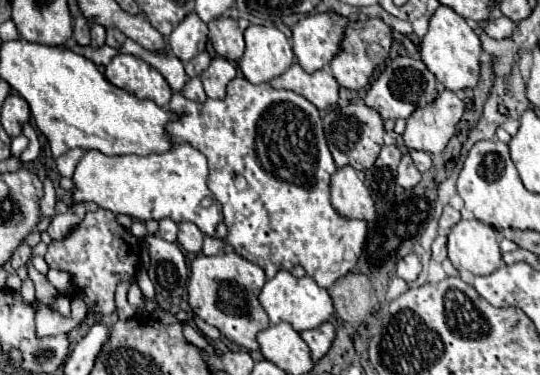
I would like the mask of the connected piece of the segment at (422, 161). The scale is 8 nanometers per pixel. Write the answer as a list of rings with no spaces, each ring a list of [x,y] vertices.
[[[412,150],[410,156],[414,158],[414,166],[418,166],[420,172],[426,172],[426,170],[430,168],[430,164],[432,164],[432,158],[430,158],[426,152],[416,152],[416,150]]]

